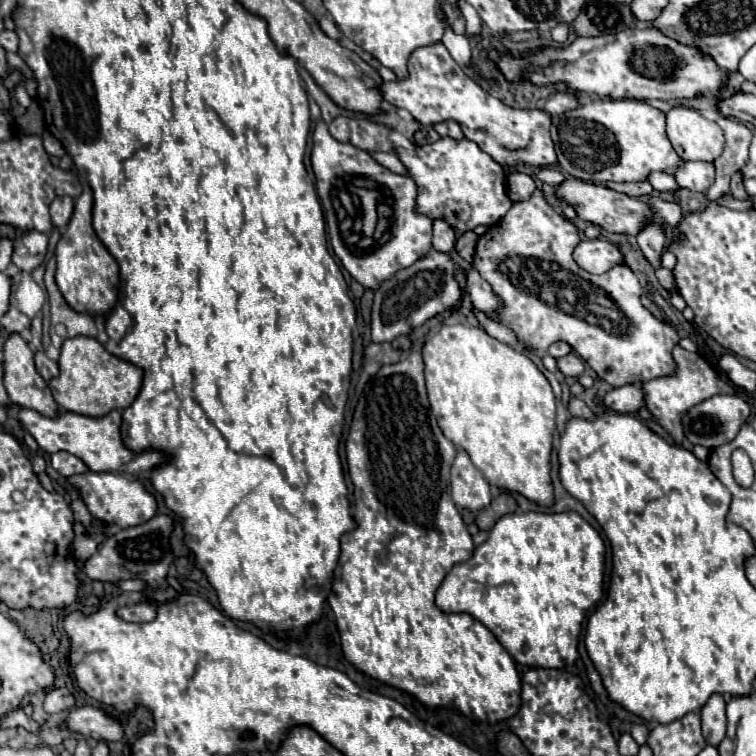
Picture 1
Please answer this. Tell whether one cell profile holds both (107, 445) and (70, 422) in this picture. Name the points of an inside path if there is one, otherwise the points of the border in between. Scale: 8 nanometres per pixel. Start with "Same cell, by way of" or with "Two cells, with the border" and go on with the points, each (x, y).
Same cell, by way of (90, 444)

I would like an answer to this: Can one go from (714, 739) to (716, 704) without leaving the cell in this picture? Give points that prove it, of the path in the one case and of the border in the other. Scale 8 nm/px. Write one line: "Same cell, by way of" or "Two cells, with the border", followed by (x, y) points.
Same cell, by way of (722, 721)

